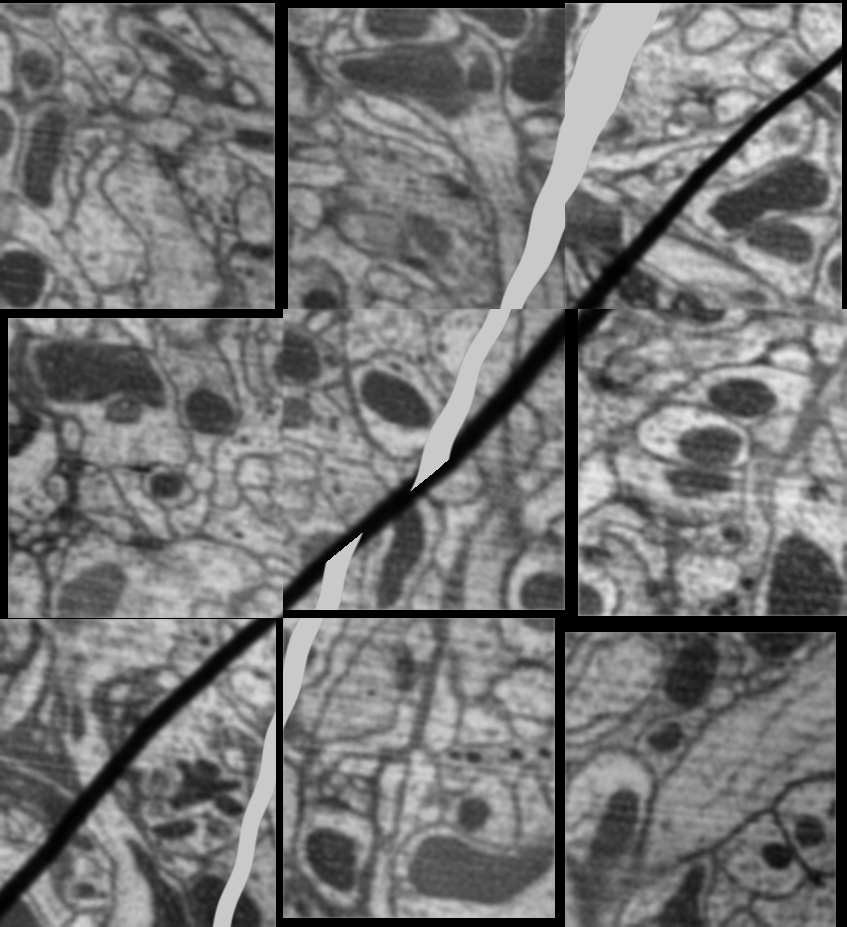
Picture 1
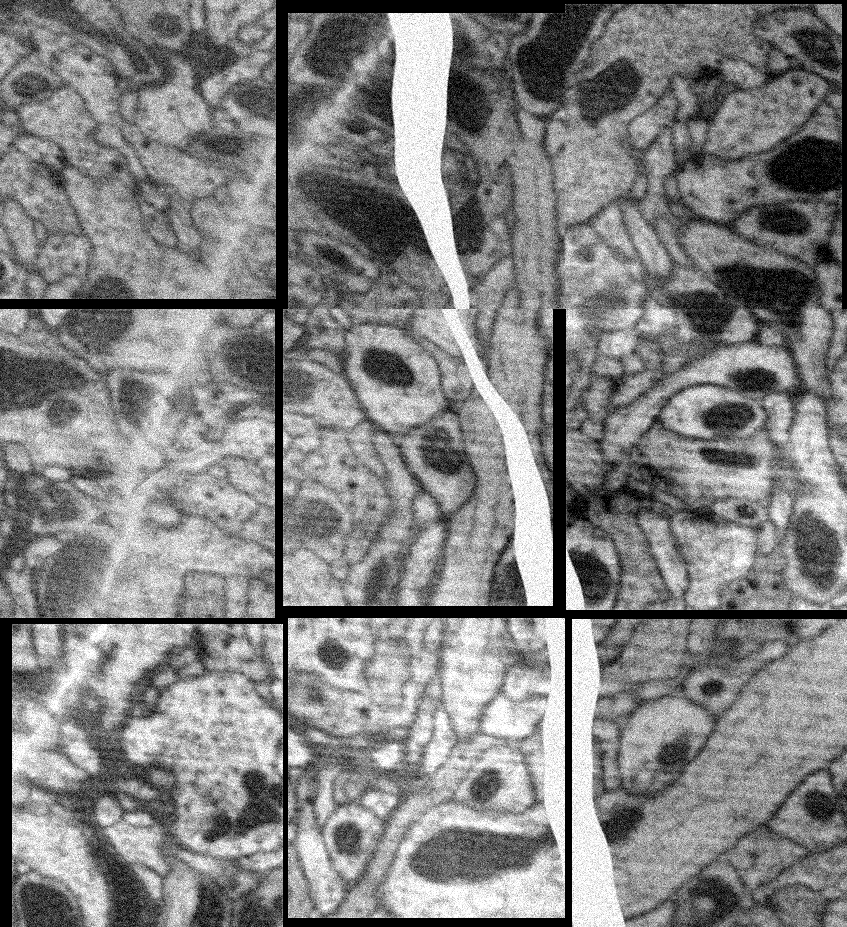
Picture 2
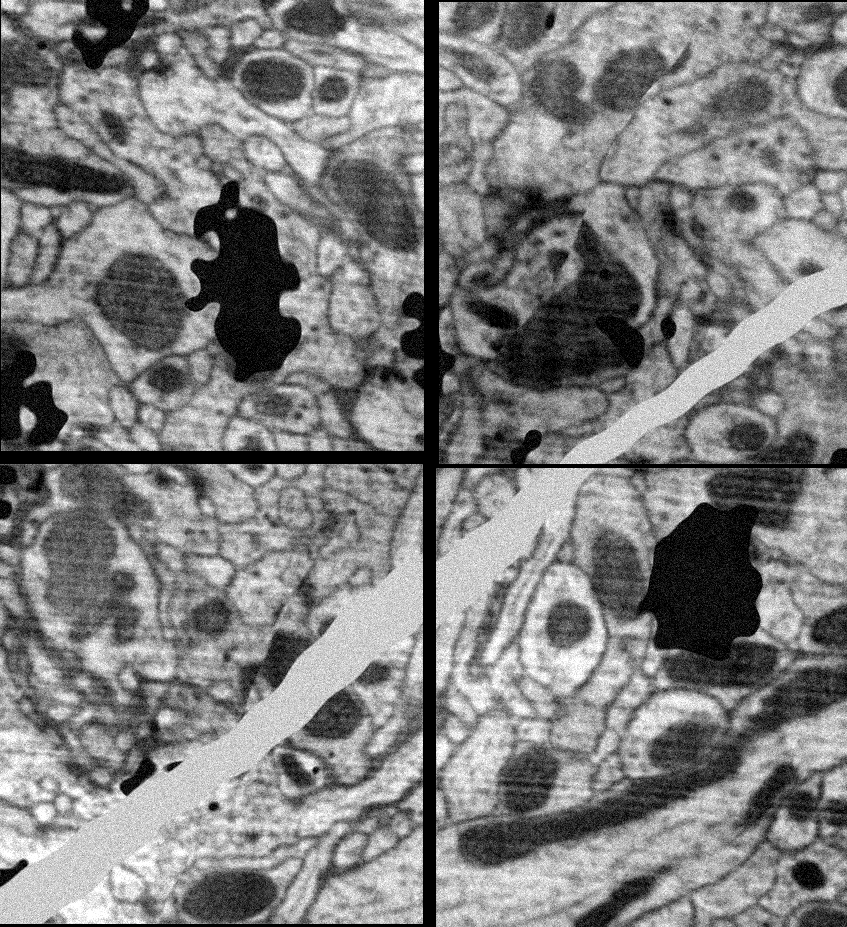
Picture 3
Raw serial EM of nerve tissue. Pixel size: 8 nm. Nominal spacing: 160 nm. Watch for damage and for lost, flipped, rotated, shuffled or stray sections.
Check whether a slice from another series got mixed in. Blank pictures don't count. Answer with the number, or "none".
none

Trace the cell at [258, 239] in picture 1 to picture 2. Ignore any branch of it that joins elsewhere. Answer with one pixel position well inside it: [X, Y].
[211, 221]

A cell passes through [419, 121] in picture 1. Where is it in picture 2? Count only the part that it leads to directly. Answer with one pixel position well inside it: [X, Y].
[350, 128]

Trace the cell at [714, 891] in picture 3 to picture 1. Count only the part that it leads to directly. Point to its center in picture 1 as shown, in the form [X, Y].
[725, 898]

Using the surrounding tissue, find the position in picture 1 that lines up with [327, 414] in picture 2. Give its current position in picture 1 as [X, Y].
[339, 448]

